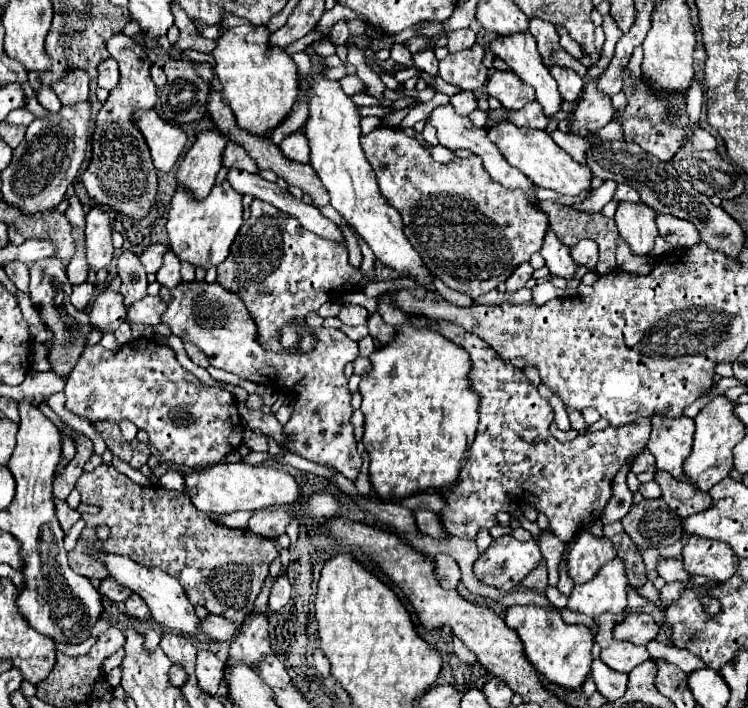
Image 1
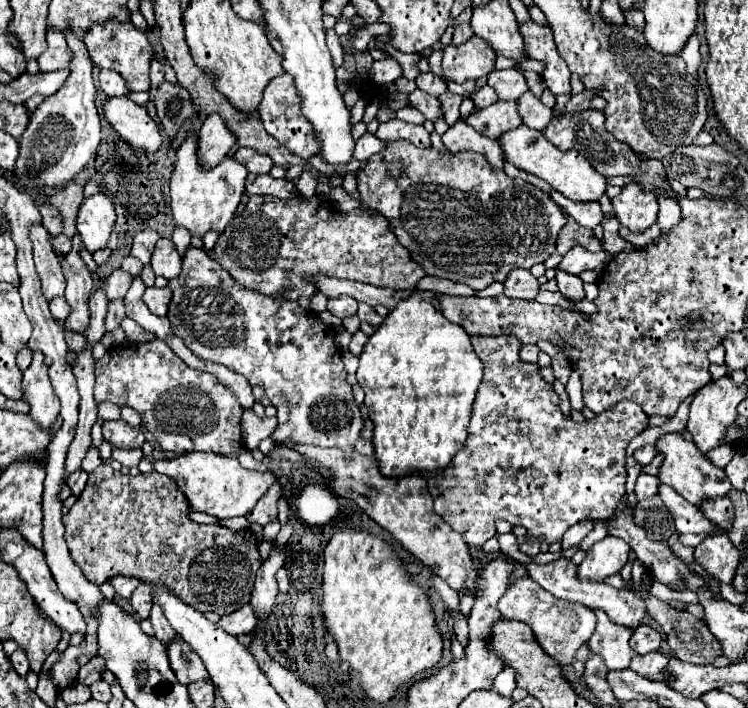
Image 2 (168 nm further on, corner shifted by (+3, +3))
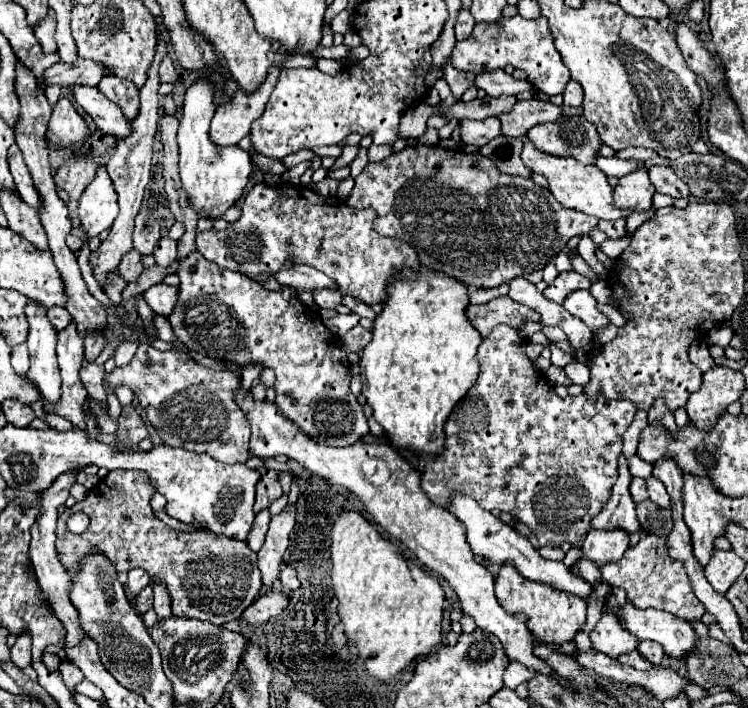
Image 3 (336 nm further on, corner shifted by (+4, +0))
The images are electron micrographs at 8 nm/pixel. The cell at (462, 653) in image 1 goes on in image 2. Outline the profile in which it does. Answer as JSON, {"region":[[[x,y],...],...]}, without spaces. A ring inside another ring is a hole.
{"region":[[[462,618],[462,620],[458,620],[458,622],[454,624],[454,634],[456,634],[456,638],[458,638],[458,642],[460,642],[462,646],[468,644],[468,620],[466,620],[466,618]]]}

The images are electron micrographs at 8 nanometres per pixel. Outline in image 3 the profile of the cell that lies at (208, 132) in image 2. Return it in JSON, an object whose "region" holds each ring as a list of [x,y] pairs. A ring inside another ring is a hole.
{"region":[[[271,69],[265,83],[255,93],[245,95],[243,91],[237,91],[233,101],[227,101],[225,105],[219,105],[215,109],[209,129],[209,137],[215,145],[219,147],[237,145],[243,137],[249,135],[251,123],[263,113],[277,77],[279,69]]]}

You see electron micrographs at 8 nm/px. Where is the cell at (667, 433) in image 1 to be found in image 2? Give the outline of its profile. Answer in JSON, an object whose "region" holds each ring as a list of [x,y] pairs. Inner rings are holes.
{"region":[[[664,434],[658,438],[658,450],[664,454],[664,462],[660,468],[660,482],[672,486],[678,494],[682,494],[690,504],[700,508],[700,502],[708,498],[718,498],[726,496],[728,490],[732,490],[728,478],[724,476],[724,470],[716,468],[710,460],[700,454],[700,450],[694,446],[694,442],[686,442],[682,434]]]}

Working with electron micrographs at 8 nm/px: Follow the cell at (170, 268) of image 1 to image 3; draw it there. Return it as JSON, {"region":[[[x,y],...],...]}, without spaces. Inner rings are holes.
{"region":[[[161,237],[155,245],[153,257],[159,267],[169,267],[177,259],[177,243],[169,237]]]}

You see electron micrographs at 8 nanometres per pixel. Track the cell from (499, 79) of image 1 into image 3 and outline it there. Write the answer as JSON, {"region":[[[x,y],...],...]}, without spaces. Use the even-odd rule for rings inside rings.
{"region":[[[503,69],[481,73],[475,77],[475,87],[483,89],[491,97],[501,97],[501,95],[517,95],[521,91],[531,89],[533,85],[529,81],[515,79],[513,75],[505,73]]]}

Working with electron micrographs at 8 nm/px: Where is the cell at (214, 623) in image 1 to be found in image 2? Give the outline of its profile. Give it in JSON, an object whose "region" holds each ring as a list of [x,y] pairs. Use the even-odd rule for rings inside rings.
{"region":[[[242,606],[240,610],[226,614],[220,618],[218,626],[222,626],[228,634],[240,636],[240,634],[250,634],[258,624],[258,614],[252,610],[252,606]]]}

